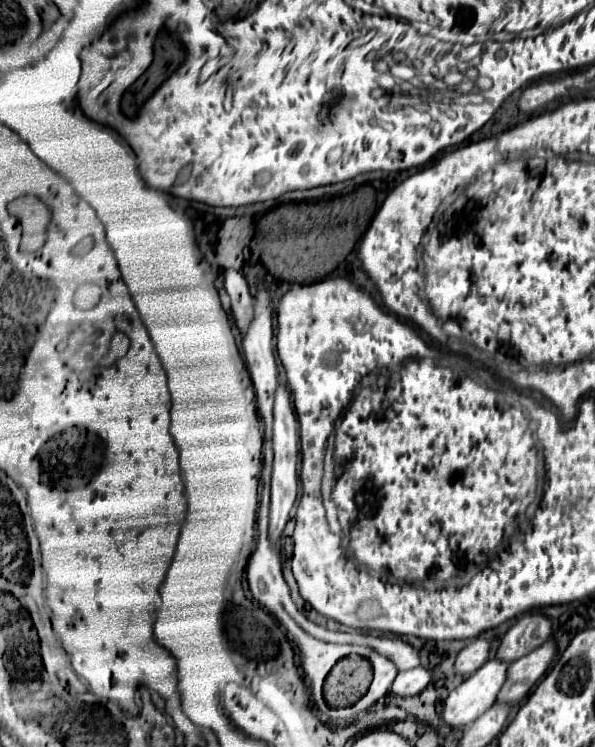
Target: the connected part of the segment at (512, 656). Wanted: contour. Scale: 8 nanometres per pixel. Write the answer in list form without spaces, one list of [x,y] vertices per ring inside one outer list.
[[[525,613],[501,639],[495,659],[501,663],[513,663],[551,637],[551,621],[539,613]]]

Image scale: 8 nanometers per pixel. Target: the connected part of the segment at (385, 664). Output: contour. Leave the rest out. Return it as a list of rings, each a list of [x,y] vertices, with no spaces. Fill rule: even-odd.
[[[363,647],[361,657],[367,657],[373,665],[373,683],[371,683],[369,693],[363,699],[377,699],[379,701],[381,697],[385,697],[389,693],[389,687],[397,675],[397,669],[387,657],[383,657],[377,651],[367,649],[367,647]]]

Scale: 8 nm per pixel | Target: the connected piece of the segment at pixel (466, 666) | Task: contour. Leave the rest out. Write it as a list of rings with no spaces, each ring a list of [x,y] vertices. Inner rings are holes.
[[[473,639],[465,649],[461,649],[461,653],[457,655],[455,661],[455,673],[457,675],[473,675],[477,669],[483,667],[483,663],[487,661],[489,655],[489,643],[485,639]]]

